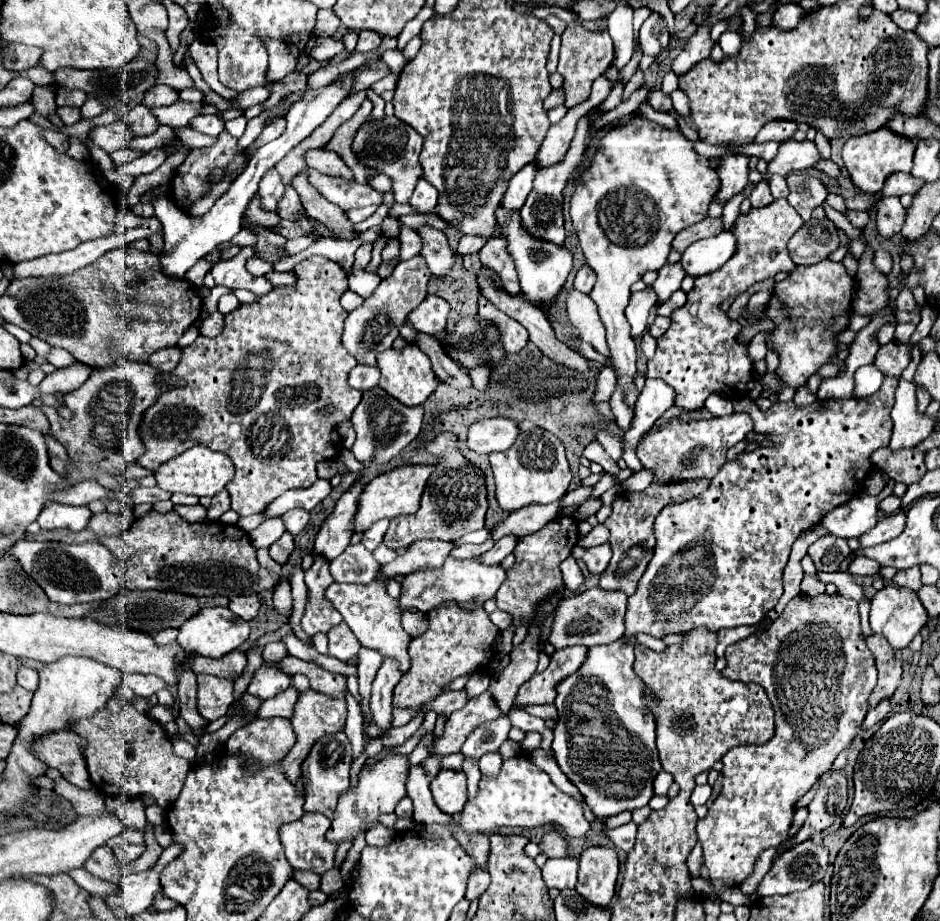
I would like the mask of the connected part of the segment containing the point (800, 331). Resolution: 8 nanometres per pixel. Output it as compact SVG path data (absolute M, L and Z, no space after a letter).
M823 260L813 266L797 266L783 282L777 282L775 290L771 294L771 300L765 304L765 308L761 312L751 312L749 308L745 308L745 312L741 314L743 318L753 318L757 322L763 318L769 318L773 322L771 328L775 328L775 330L767 342L767 348L779 354L779 366L777 366L775 374L779 376L783 386L791 386L791 388L805 386L807 380L813 374L817 374L817 370L823 364L831 362L831 358L837 354L837 336L849 326L851 302L853 302L855 292L857 292L857 280L847 274L845 266L841 262Z

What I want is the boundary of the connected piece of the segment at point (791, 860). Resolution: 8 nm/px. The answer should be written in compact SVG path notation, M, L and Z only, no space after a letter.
M811 840L801 842L773 862L771 870L759 882L757 896L765 898L805 890L823 880L827 868L829 852L821 844L815 844Z

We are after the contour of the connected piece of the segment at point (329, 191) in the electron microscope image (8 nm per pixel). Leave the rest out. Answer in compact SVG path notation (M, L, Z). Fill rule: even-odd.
M307 168L311 184L333 204L337 204L343 210L349 208L361 208L361 206L379 206L383 204L383 196L375 192L369 184L359 184L357 180L343 180L343 178L331 178L323 176L317 170Z

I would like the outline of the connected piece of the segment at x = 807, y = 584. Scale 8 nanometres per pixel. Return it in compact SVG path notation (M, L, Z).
M805 574L803 580L801 580L801 592L809 594L809 596L819 596L819 594L825 592L825 584L817 576Z

